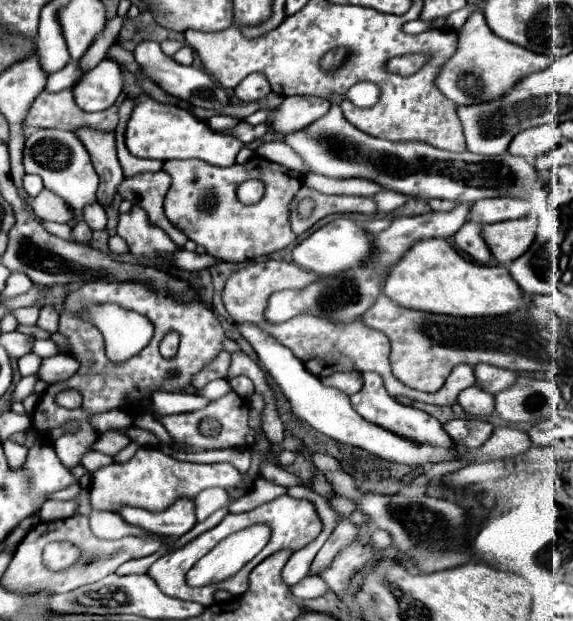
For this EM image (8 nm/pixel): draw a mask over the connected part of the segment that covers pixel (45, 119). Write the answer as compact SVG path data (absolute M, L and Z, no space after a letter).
M71 88L61 92L47 92L43 90L31 104L27 118L23 126L35 126L35 128L61 128L61 130L77 130L77 128L95 128L99 132L111 132L115 130L119 122L119 106L125 100L125 92L119 96L119 100L99 112L99 114L87 114L79 110L79 106L73 100Z

